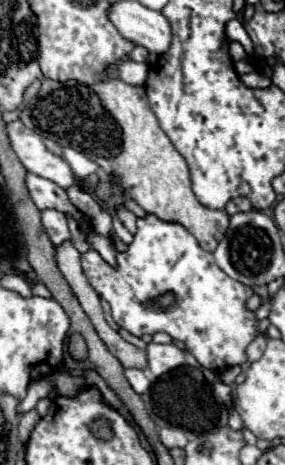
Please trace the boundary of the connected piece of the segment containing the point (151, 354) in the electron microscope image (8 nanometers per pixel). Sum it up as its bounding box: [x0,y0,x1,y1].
[147,342,185,376]

